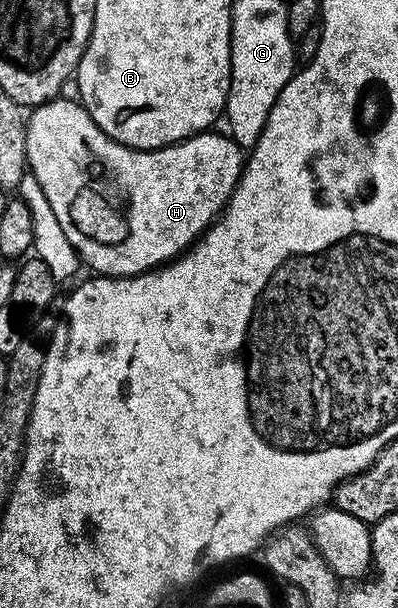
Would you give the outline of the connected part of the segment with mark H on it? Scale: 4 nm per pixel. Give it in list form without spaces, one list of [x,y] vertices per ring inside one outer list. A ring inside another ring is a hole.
[[[62,100],[45,101],[43,105],[37,106],[29,114],[26,123],[26,163],[29,172],[34,173],[40,187],[43,188],[44,198],[48,199],[48,203],[51,204],[52,212],[56,215],[56,220],[60,223],[60,228],[64,231],[71,247],[81,258],[81,264],[86,267],[91,265],[95,274],[104,277],[134,277],[137,273],[146,273],[150,269],[165,266],[174,258],[182,256],[218,220],[222,210],[226,208],[226,204],[230,201],[232,191],[242,174],[244,151],[241,147],[238,146],[233,137],[225,132],[222,132],[222,134],[207,131],[196,133],[193,137],[186,138],[185,141],[177,141],[175,145],[165,145],[163,149],[130,149],[127,145],[121,145],[119,141],[110,138],[95,123],[88,110],[77,100]]]

